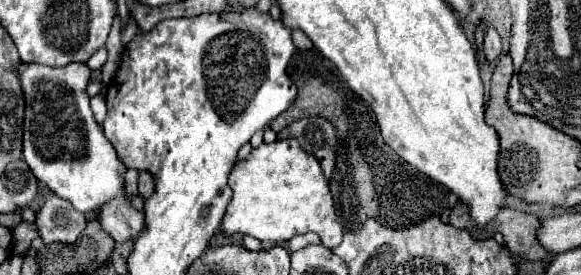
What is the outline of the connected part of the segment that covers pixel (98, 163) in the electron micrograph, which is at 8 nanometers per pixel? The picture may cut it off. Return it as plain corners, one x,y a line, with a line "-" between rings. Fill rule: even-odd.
70,62
62,68
22,64
18,72
26,94
24,160
34,176
56,196
72,202
78,212
96,212
116,198
128,200
142,212
146,200
138,194
126,194
126,166
122,166
116,150
92,116
86,96
86,84
92,70
82,62

